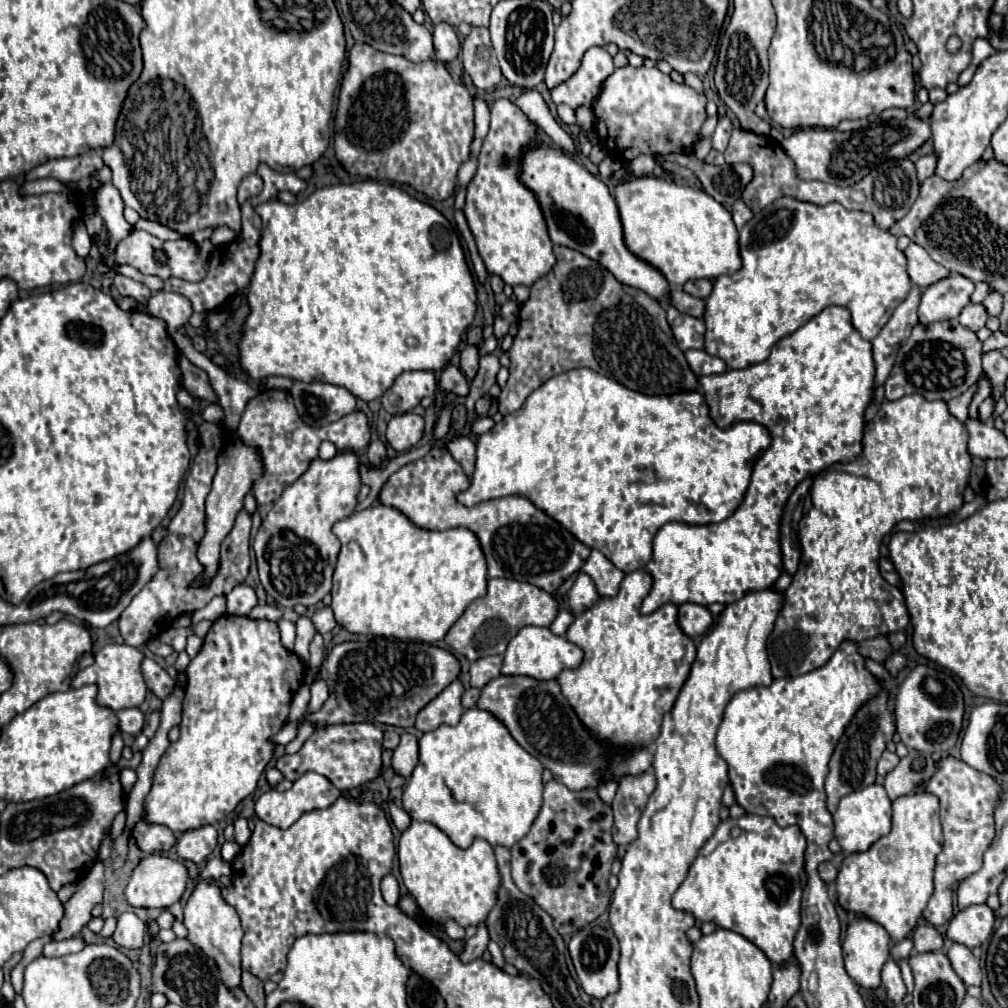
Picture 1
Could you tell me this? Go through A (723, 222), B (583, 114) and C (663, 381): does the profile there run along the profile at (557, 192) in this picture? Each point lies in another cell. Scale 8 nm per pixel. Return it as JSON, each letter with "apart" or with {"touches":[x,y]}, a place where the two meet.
{"A":{"touches":[634,252]},"B":"apart","C":{"touches":[596,262]}}

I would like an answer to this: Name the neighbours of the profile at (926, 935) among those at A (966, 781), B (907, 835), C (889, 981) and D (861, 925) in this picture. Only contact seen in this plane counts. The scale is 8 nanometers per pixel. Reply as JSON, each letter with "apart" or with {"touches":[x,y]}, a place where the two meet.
{"A":{"touches":[931,924]},"B":{"touches":[914,927]},"C":"apart","D":"apart"}

